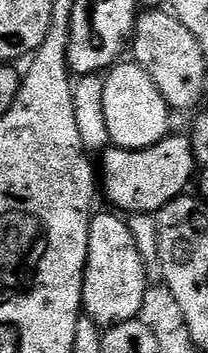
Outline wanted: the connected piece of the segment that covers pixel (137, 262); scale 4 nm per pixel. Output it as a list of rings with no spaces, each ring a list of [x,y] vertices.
[[[108,212],[98,217],[96,214],[89,223],[89,250],[81,296],[84,316],[102,327],[134,320],[140,314],[147,292],[143,259],[129,230],[129,222],[116,212]]]

